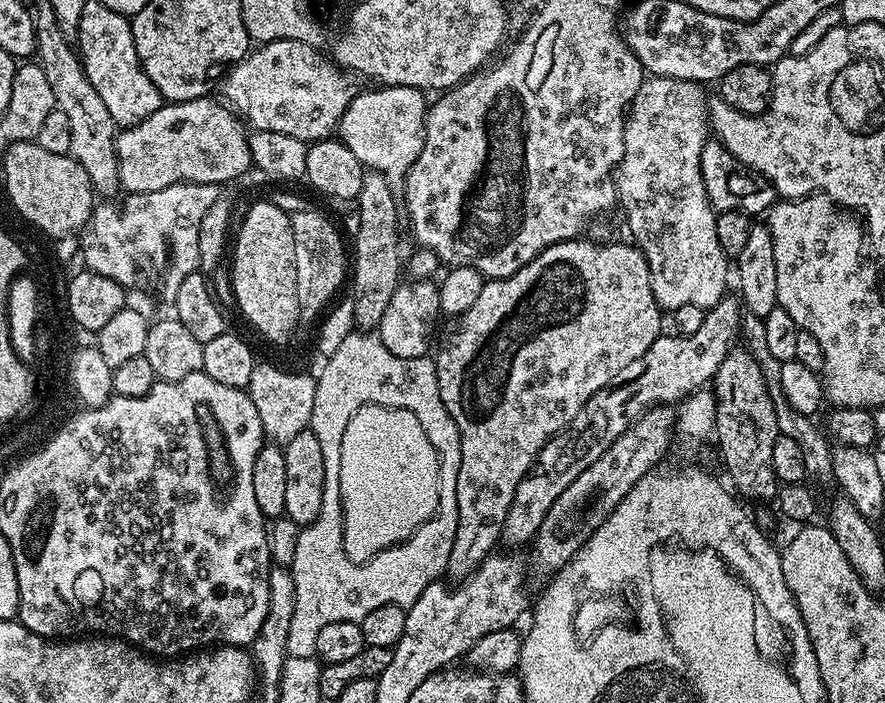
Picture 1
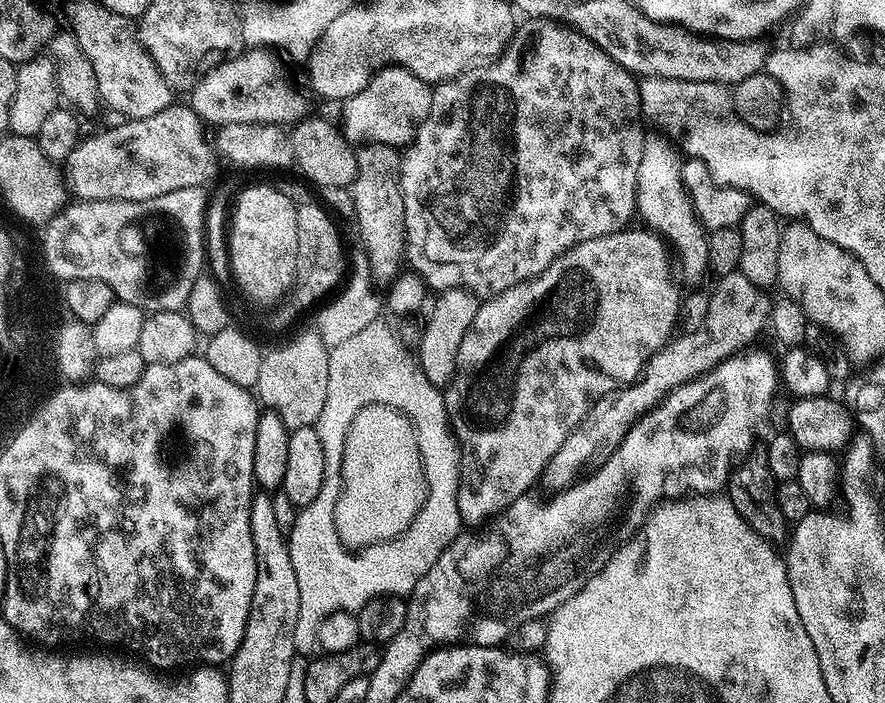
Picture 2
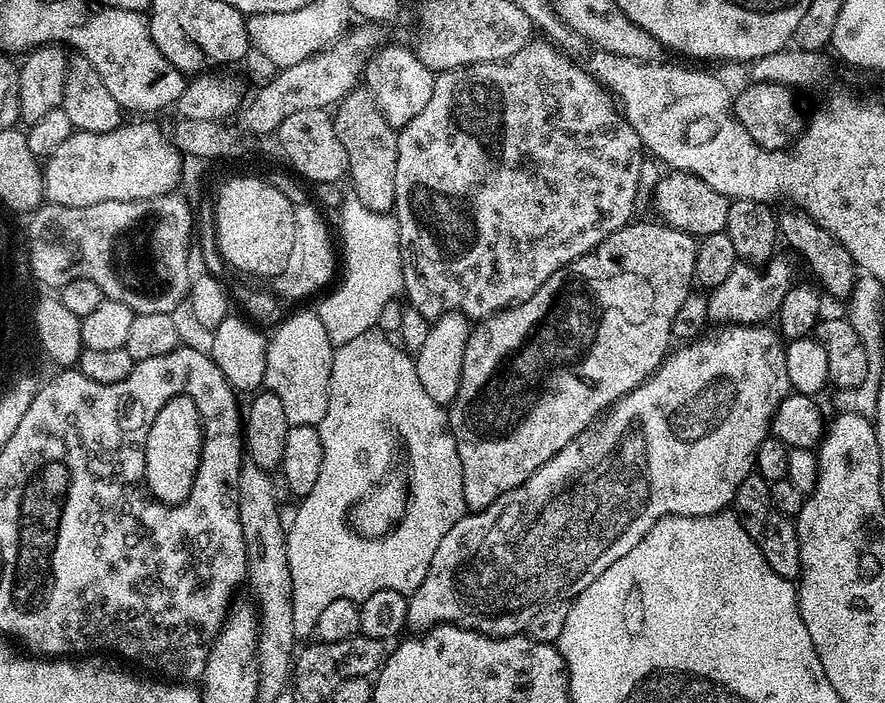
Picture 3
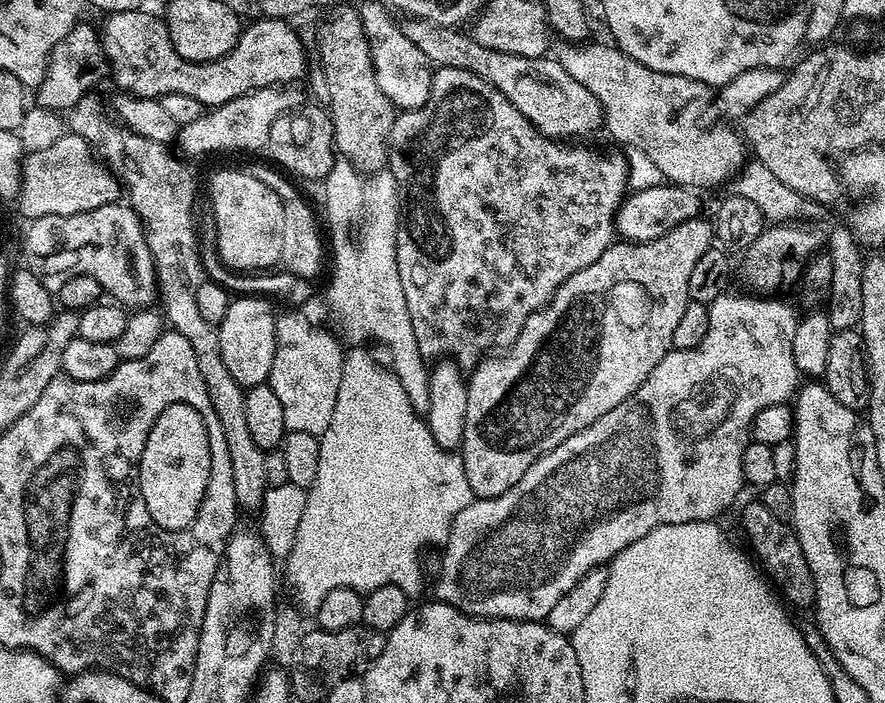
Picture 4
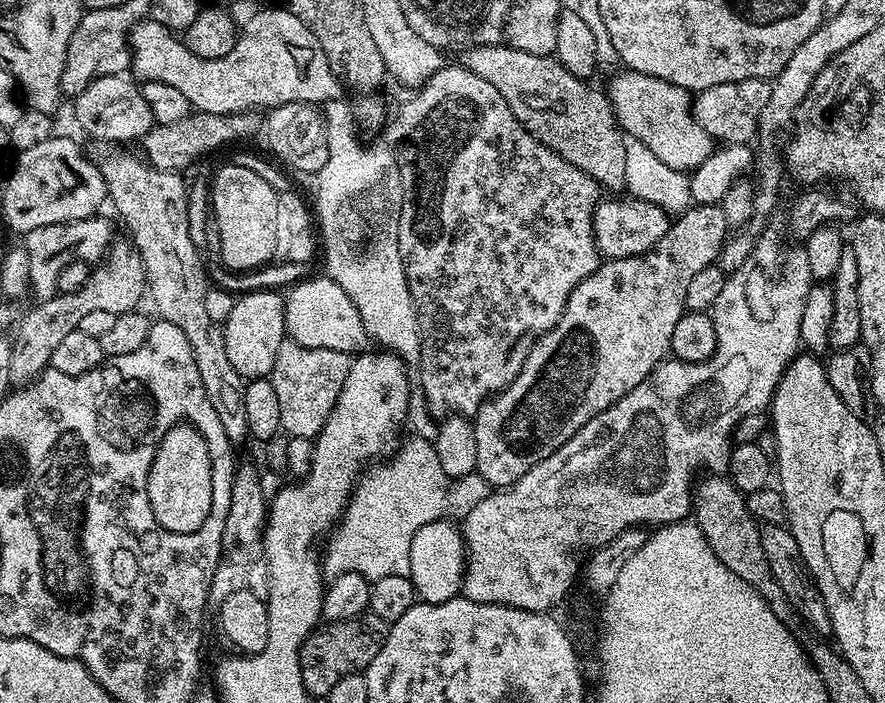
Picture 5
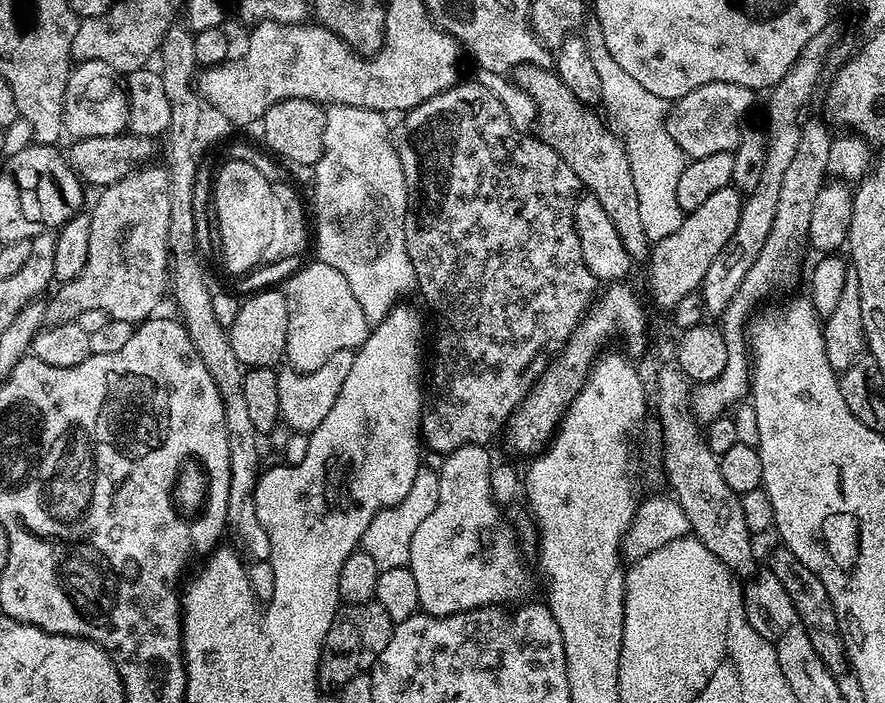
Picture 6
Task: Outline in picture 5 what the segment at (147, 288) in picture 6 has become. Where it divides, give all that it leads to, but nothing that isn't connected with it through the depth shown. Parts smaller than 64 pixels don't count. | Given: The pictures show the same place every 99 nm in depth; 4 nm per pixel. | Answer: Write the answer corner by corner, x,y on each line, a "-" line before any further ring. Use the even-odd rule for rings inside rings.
127,239
115,241
110,255
99,266
93,267
92,276
77,292
52,294
49,300
36,304
19,321
20,337
15,337
10,358
9,385
31,384
52,363
54,349
66,334
79,328
82,318
95,308
109,308
114,313
131,312
146,296
144,263
139,252

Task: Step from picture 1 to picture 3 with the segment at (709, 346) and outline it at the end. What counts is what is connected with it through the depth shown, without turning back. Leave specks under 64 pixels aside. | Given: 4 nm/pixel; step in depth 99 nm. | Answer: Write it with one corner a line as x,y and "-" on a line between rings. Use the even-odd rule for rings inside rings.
780,254
773,255
763,266
738,262
723,280
722,286
707,293
709,321
716,326
764,324
771,321
782,306
782,298
786,298
786,290
790,290
793,283
792,264
783,260

